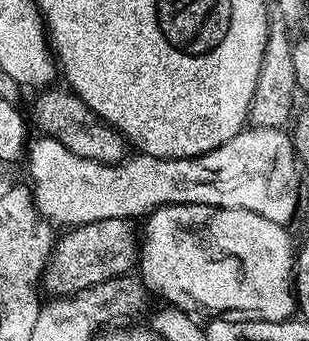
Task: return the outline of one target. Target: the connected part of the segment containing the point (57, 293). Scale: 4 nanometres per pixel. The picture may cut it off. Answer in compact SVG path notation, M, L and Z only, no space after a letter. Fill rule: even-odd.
M102 219L100 222L77 225L55 243L42 286L53 297L69 297L114 277L125 277L140 256L140 234L131 219Z

